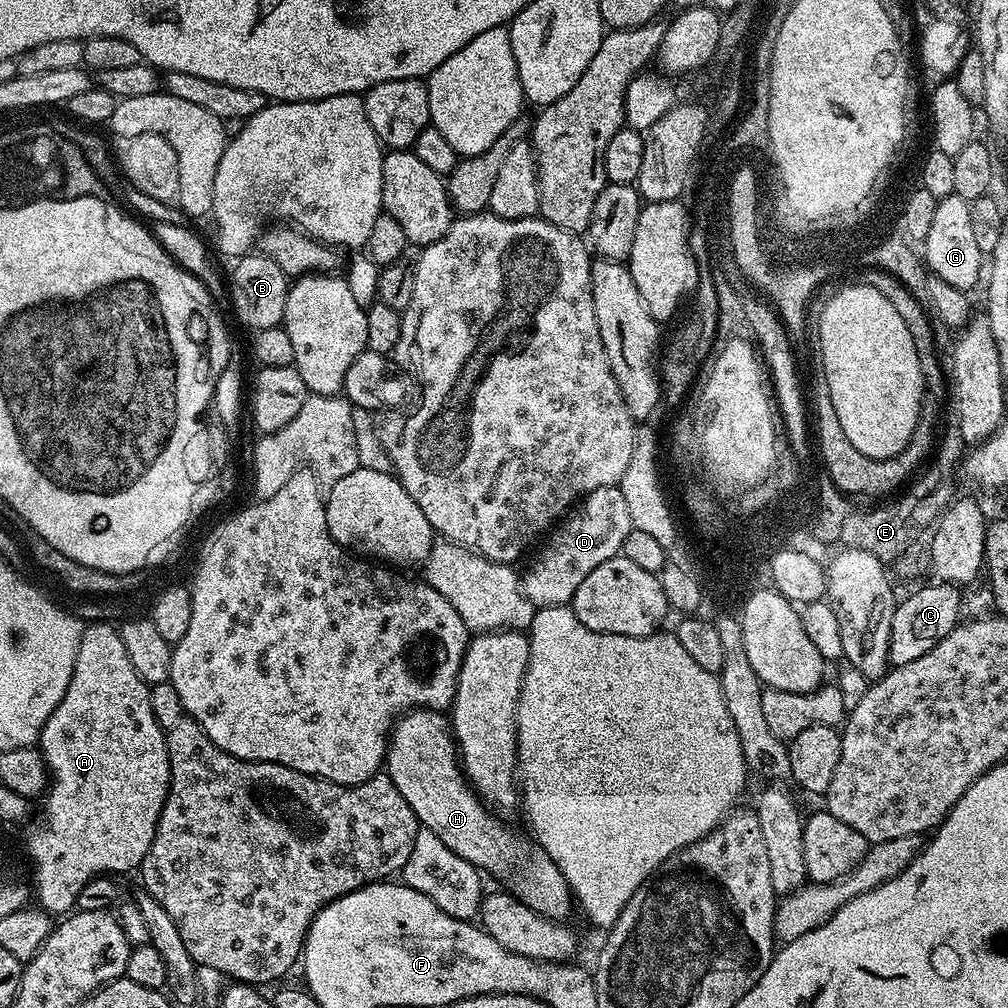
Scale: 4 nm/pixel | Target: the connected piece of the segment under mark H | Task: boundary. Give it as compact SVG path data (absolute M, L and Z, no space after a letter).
M413 708L392 725L386 753L386 775L394 782L394 786L398 786L398 794L406 798L406 806L414 810L419 827L434 830L434 834L438 834L438 838L442 838L442 842L446 842L446 846L450 846L450 850L458 854L458 858L470 862L481 873L489 872L494 879L501 880L505 884L501 885L516 899L530 906L530 910L557 922L569 919L567 916L572 912L574 892L573 889L572 892L568 889L568 884L560 873L563 872L561 865L553 862L550 854L543 852L539 844L527 835L524 837L518 829L511 828L504 820L499 820L495 816L497 813L468 783L464 769L458 763L458 749L449 717L443 711L435 708Z

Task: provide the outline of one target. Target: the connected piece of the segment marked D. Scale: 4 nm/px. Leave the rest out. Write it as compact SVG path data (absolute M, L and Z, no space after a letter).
M618 486L594 490L547 533L543 541L544 549L533 558L532 565L522 572L526 598L530 598L537 609L559 604L571 605L586 574L602 566L602 562L621 555L626 534L630 534L632 530L630 510L626 507L626 498L622 498L622 490Z

